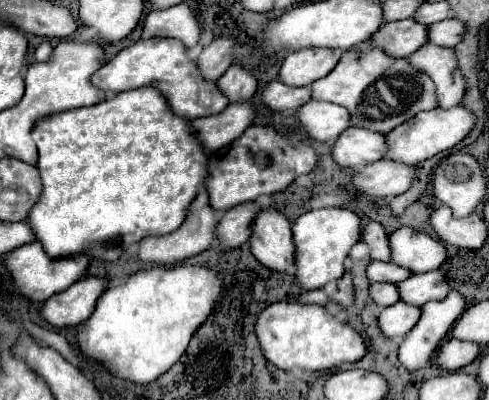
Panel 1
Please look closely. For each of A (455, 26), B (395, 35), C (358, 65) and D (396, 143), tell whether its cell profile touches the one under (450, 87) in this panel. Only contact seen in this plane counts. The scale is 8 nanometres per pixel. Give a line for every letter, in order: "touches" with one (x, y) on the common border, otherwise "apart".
A: touches (441, 45)
B: touches (418, 49)
C: touches (429, 77)
D: touches (450, 107)

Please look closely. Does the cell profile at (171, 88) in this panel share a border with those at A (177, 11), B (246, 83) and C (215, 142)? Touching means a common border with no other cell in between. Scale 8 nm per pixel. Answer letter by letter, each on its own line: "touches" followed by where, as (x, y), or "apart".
A: touches (169, 37)
B: touches (222, 92)
C: touches (211, 115)

